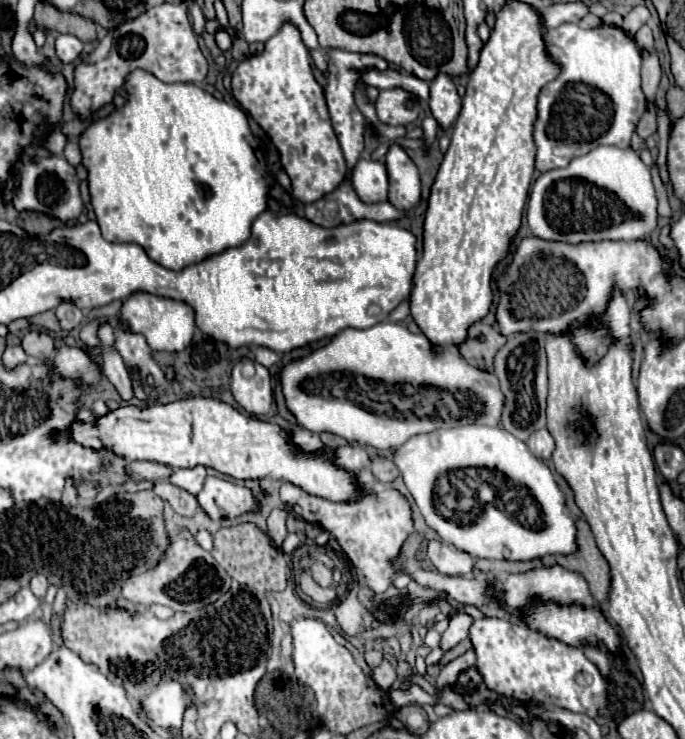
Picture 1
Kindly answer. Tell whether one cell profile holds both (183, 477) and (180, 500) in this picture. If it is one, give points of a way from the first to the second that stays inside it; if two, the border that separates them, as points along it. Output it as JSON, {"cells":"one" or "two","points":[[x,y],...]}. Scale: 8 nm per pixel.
{"cells":"two","points":[[166,481],[196,495]]}

